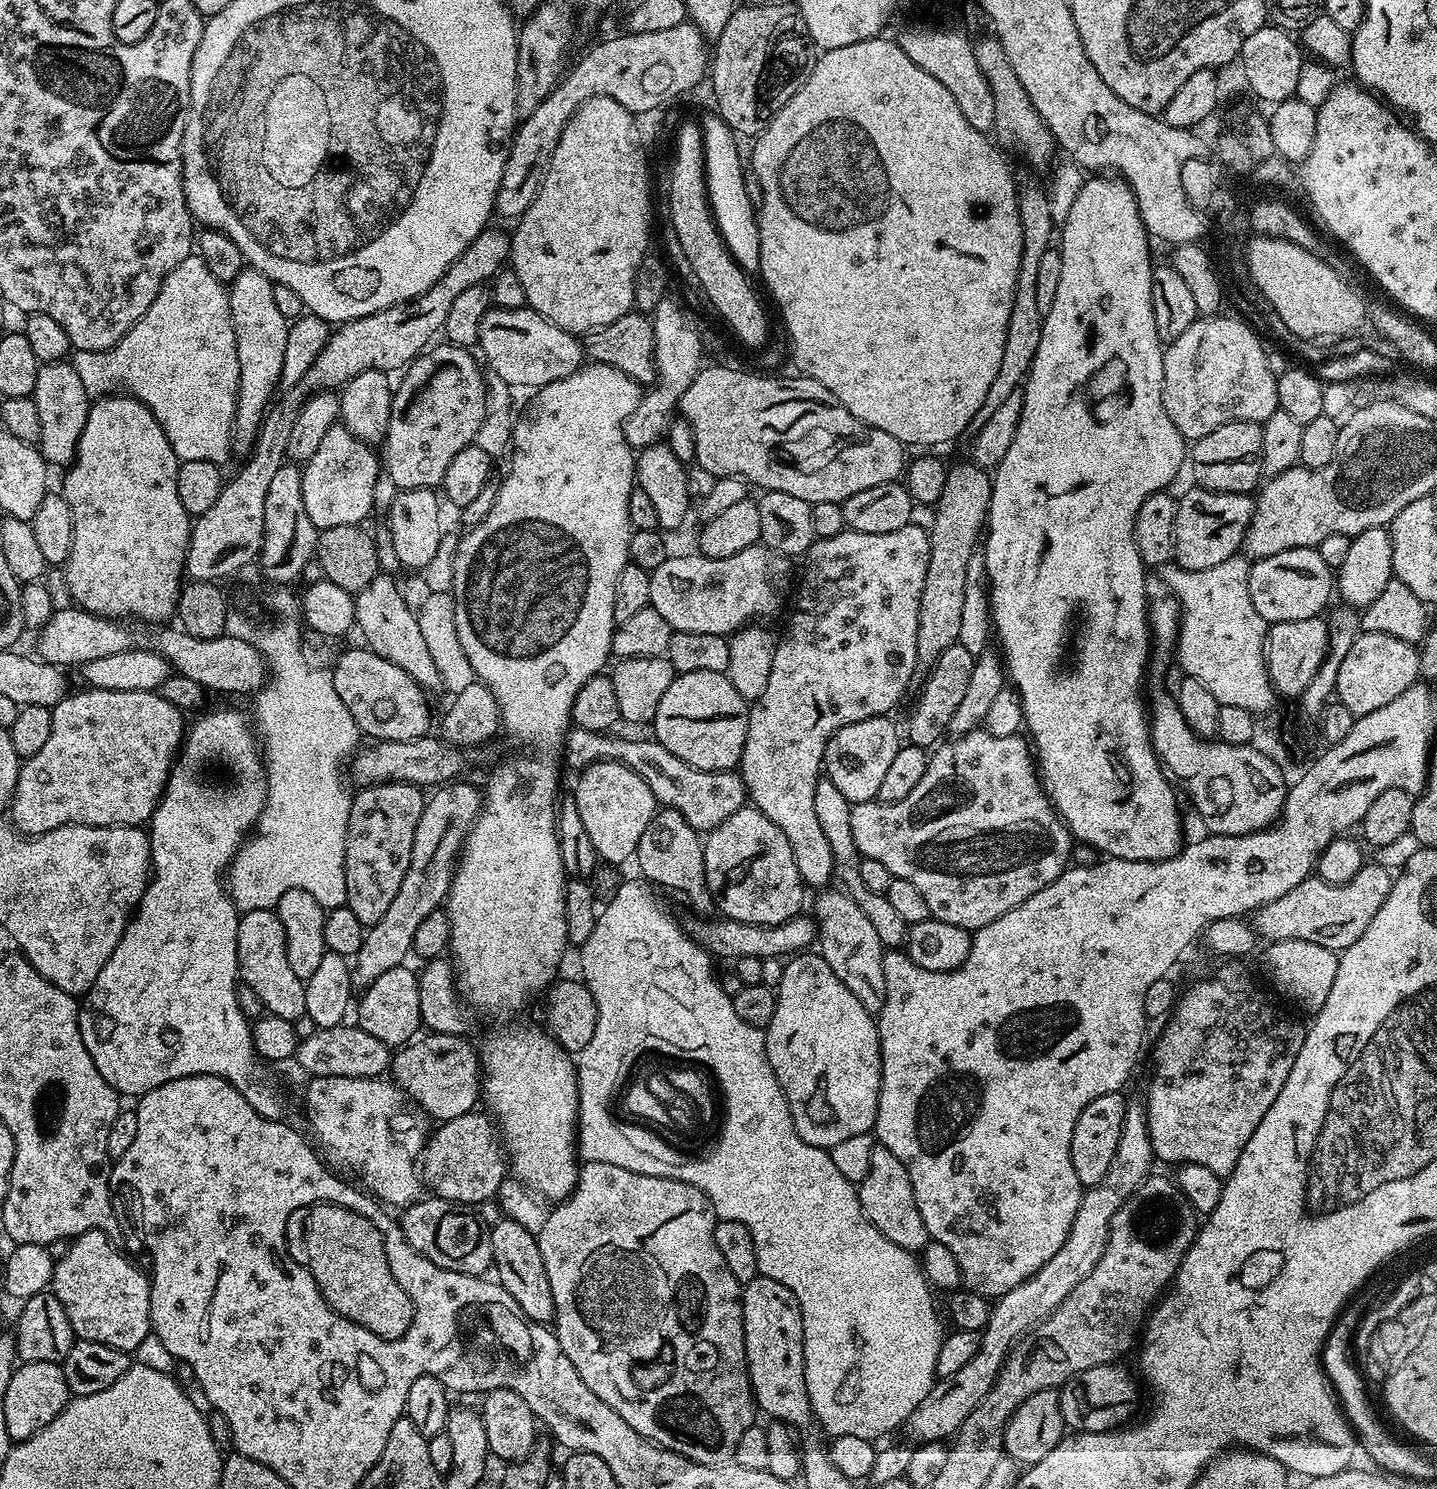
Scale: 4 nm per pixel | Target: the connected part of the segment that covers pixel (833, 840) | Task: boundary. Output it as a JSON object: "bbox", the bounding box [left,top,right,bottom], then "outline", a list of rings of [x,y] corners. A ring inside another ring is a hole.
{"bbox":[814,778,909,950],"outline":[[[826,778],[814,786],[814,814],[818,817],[818,823],[822,825],[822,834],[826,837],[826,842],[830,842],[830,854],[834,854],[834,866],[836,867],[834,876],[841,880],[843,891],[851,896],[853,902],[866,914],[867,920],[874,926],[878,938],[882,941],[885,949],[900,950],[905,947],[908,939],[909,924],[900,917],[894,906],[890,906],[887,895],[874,890],[866,890],[866,885],[862,883],[862,874],[858,874],[858,866],[862,859],[858,846],[854,842],[854,834],[850,831],[850,814],[852,805],[844,795],[838,791],[838,786]]]}

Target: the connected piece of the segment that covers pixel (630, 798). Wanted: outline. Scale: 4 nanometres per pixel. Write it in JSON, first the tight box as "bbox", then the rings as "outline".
{"bbox":[574,760,658,864],"outline":[[[599,760],[577,776],[580,777],[576,780],[574,799],[578,815],[590,834],[590,842],[594,842],[597,857],[612,864],[631,861],[636,855],[638,838],[642,838],[646,826],[650,826],[652,817],[658,811],[650,786],[646,786],[637,772],[618,760]]]}

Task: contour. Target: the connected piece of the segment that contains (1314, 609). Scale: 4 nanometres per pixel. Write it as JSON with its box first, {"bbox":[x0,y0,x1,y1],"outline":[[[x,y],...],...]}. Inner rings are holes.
{"bbox":[1248,547,1334,626],"outline":[[[1319,547],[1295,548],[1255,561],[1248,570],[1248,585],[1254,610],[1262,614],[1269,626],[1278,622],[1302,622],[1302,618],[1319,616],[1329,607],[1328,599],[1334,596],[1334,572],[1322,562]]]}

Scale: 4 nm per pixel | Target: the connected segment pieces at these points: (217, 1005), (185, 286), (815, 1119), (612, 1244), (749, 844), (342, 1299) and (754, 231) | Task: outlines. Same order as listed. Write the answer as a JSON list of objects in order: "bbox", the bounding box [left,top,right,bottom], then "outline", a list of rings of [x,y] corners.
[{"bbox":[80,708,285,1120],"outline":[[[216,708],[213,712],[198,717],[193,724],[191,721],[187,725],[184,742],[180,745],[180,751],[175,757],[172,772],[168,775],[168,784],[164,787],[164,793],[161,794],[158,806],[146,828],[152,851],[152,867],[150,869],[152,877],[148,881],[148,888],[142,894],[140,903],[132,919],[129,920],[118,946],[114,946],[114,954],[110,954],[106,966],[102,966],[98,978],[94,978],[90,991],[83,997],[80,1010],[82,1042],[86,1046],[86,1050],[90,1050],[90,1058],[94,1058],[94,1066],[98,1066],[98,1074],[102,1074],[102,1078],[106,1078],[106,1082],[110,1082],[110,1086],[121,1097],[139,1098],[166,1082],[187,1076],[221,1076],[241,1092],[246,1098],[246,1102],[250,1102],[250,1106],[254,1106],[254,1110],[258,1110],[258,1114],[262,1114],[262,1118],[278,1120],[285,1115],[283,1113],[284,1096],[280,1093],[279,1086],[272,1080],[260,1080],[262,1061],[256,1055],[256,1047],[252,1041],[252,1024],[244,1016],[244,1011],[238,1002],[236,990],[240,967],[236,953],[236,931],[241,913],[229,896],[227,887],[222,883],[232,859],[240,851],[249,833],[255,829],[256,820],[262,814],[267,797],[266,760],[262,755],[262,748],[258,743],[253,721],[249,717],[247,720],[236,708]]]},{"bbox":[70,255,240,466],"outline":[[[190,255],[182,262],[178,262],[178,266],[174,266],[174,270],[170,270],[170,274],[162,282],[160,292],[154,298],[154,302],[150,302],[150,310],[146,310],[146,314],[142,314],[142,318],[138,318],[136,325],[114,347],[101,352],[98,350],[73,351],[70,356],[70,363],[74,366],[74,370],[78,370],[78,378],[82,381],[82,386],[86,386],[89,397],[103,398],[113,394],[127,394],[133,396],[136,400],[141,400],[154,414],[158,426],[162,426],[162,430],[166,434],[177,460],[214,462],[221,466],[227,465],[228,455],[233,455],[234,452],[232,423],[236,417],[236,395],[238,394],[238,378],[240,377],[238,346],[234,338],[234,322],[230,318],[228,289],[210,272],[210,266],[206,266],[206,262],[200,255]]]},{"bbox":[764,954,882,1150],"outline":[[[796,954],[791,957],[784,965],[784,973],[782,974],[779,987],[775,989],[776,1005],[774,1006],[774,1018],[770,1018],[767,1029],[764,1034],[764,1045],[766,1046],[766,1054],[770,1066],[774,1070],[774,1078],[778,1078],[778,1086],[782,1086],[782,1094],[786,1098],[786,1102],[790,1106],[790,1114],[794,1122],[794,1130],[798,1134],[798,1138],[802,1138],[802,1142],[810,1142],[810,1146],[818,1146],[825,1150],[831,1150],[834,1146],[838,1146],[838,1142],[843,1142],[846,1138],[854,1138],[854,1134],[866,1134],[872,1132],[876,1127],[876,1111],[878,1110],[878,1102],[880,1101],[880,1075],[882,1074],[882,1062],[880,1061],[880,1030],[877,1021],[874,1019],[873,1013],[866,1010],[866,1006],[862,1006],[862,1002],[858,1002],[858,998],[854,998],[854,994],[850,994],[850,990],[846,990],[846,986],[842,986],[842,982],[838,978],[838,974],[834,974],[834,970],[830,970],[830,966],[826,966],[826,962],[818,954]]]},{"bbox":[536,1162,754,1464],"outline":[[[610,1162],[581,1163],[576,1178],[576,1189],[549,1211],[542,1230],[536,1233],[538,1250],[542,1250],[542,1263],[546,1265],[546,1278],[550,1278],[550,1294],[554,1294],[554,1331],[566,1358],[578,1370],[582,1382],[610,1406],[626,1422],[626,1426],[642,1434],[653,1444],[682,1454],[696,1464],[727,1464],[732,1460],[738,1438],[754,1422],[752,1384],[748,1380],[748,1363],[744,1349],[744,1319],[740,1298],[742,1286],[730,1274],[726,1258],[718,1254],[714,1246],[714,1226],[718,1214],[702,1190],[692,1184],[670,1178],[658,1178],[626,1170],[622,1166],[610,1166]]]},{"bbox":[703,806,806,924],"outline":[[[745,806],[739,808],[726,822],[703,837],[704,869],[706,882],[712,897],[716,899],[716,907],[729,920],[746,922],[747,924],[781,924],[790,918],[801,915],[804,904],[806,885],[798,874],[798,866],[794,866],[794,854],[790,850],[790,842],[786,842],[786,834],[766,818],[757,808]]]},{"bbox":[284,1204,412,1340],"outline":[[[313,1204],[292,1213],[284,1225],[284,1239],[288,1241],[288,1253],[299,1264],[307,1265],[308,1256],[328,1256],[324,1277],[321,1275],[318,1283],[324,1301],[338,1315],[384,1340],[397,1340],[410,1330],[412,1303],[390,1270],[384,1235],[370,1218],[337,1204]]]},{"bbox":[698,110,761,274],"outline":[[[714,110],[698,118],[703,136],[704,161],[707,164],[708,200],[711,202],[719,232],[736,264],[744,272],[754,274],[761,264],[761,236],[756,210],[746,195],[744,166],[738,146],[739,139],[719,113]]]}]

